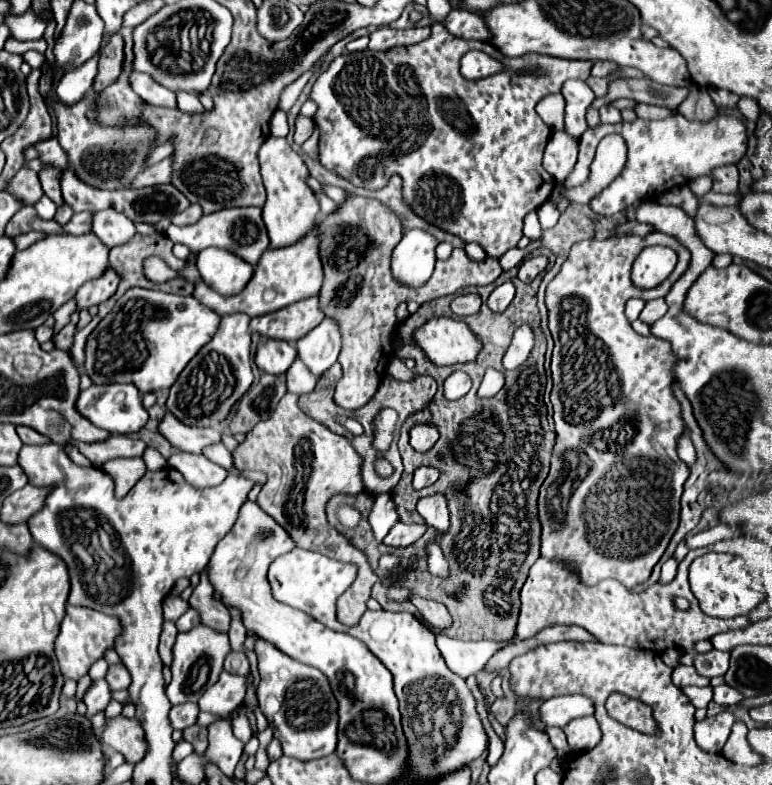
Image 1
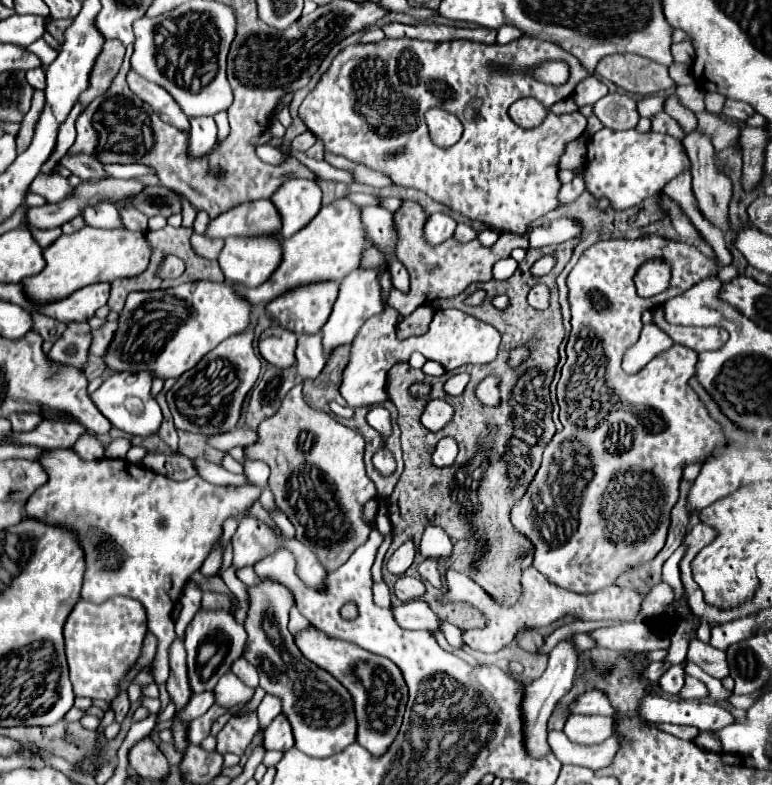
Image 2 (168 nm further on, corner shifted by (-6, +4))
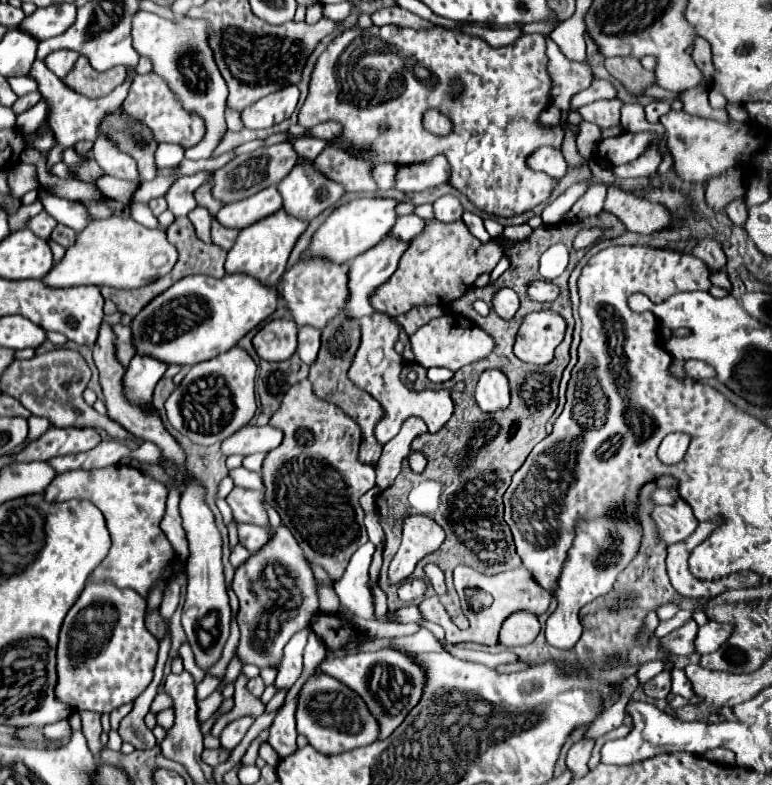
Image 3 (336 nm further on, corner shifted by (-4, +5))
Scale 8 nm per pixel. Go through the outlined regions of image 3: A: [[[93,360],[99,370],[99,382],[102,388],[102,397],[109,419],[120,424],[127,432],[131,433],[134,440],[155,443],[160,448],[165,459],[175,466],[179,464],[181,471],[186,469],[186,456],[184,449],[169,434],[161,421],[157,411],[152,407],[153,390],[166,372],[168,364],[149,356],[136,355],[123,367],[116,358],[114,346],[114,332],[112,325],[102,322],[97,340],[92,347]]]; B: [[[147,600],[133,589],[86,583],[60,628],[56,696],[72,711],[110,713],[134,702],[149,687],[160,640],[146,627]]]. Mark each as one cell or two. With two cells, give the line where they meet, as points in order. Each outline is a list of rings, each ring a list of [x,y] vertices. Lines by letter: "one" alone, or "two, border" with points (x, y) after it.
A: two, border (126, 367), (120, 380), (121, 392), (130, 402), (139, 404), (146, 411), (153, 408)
B: one

